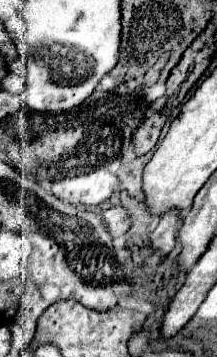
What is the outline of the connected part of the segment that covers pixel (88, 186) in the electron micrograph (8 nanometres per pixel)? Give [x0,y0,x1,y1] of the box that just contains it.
[52,169,118,205]

